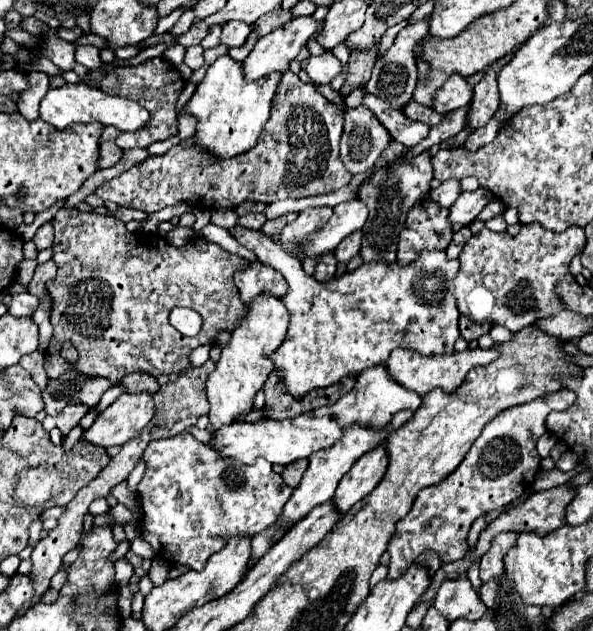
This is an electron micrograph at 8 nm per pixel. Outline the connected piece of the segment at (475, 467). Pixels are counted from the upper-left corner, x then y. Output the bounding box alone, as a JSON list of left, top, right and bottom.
[387,389,575,579]

